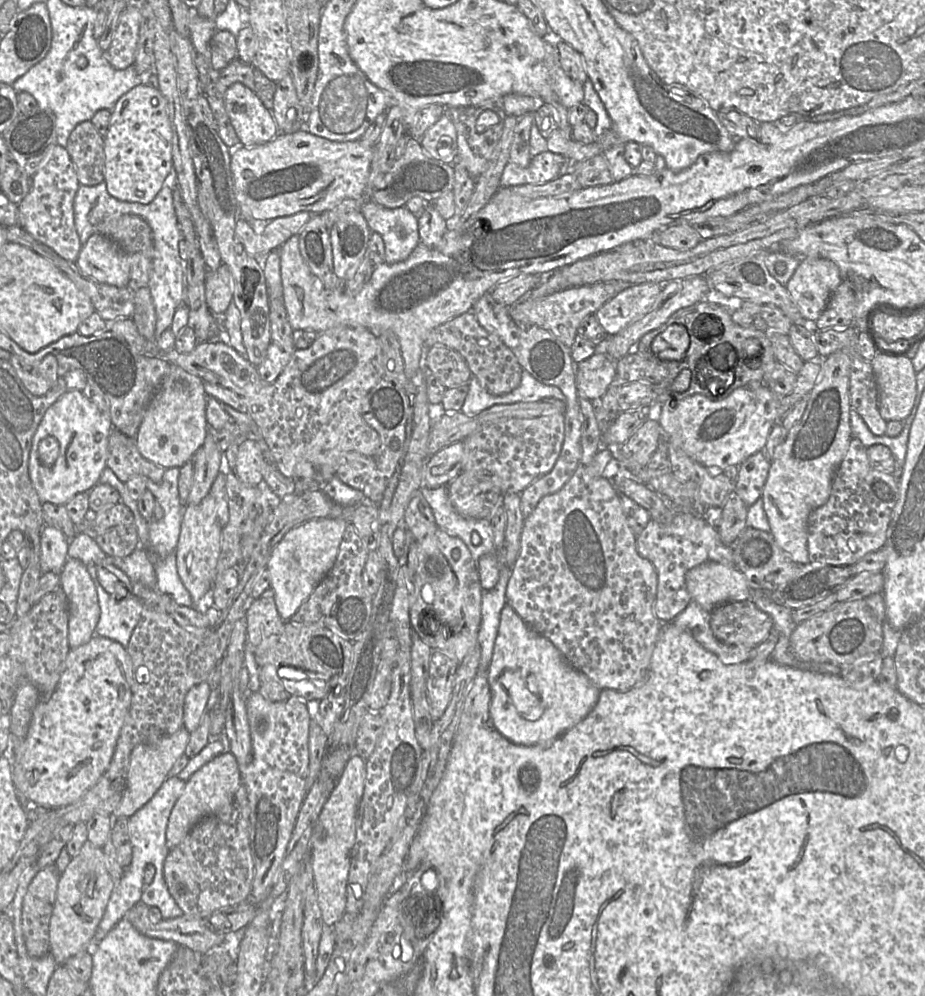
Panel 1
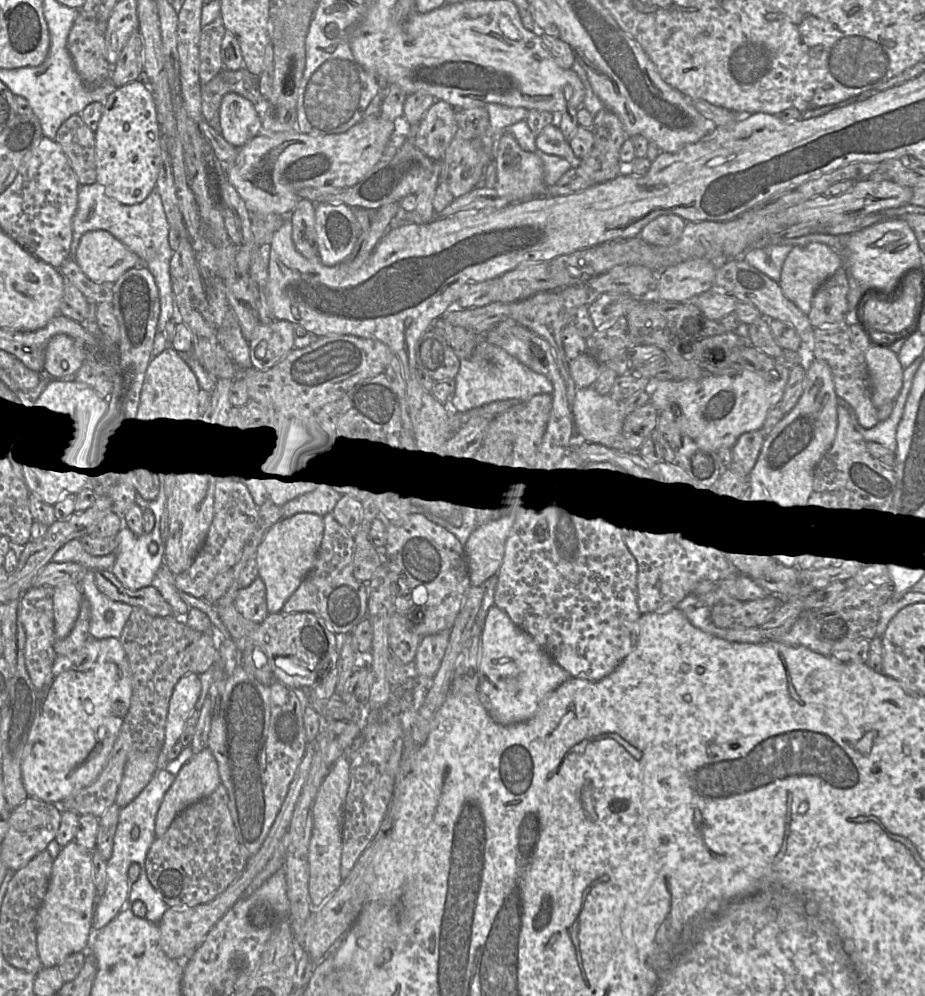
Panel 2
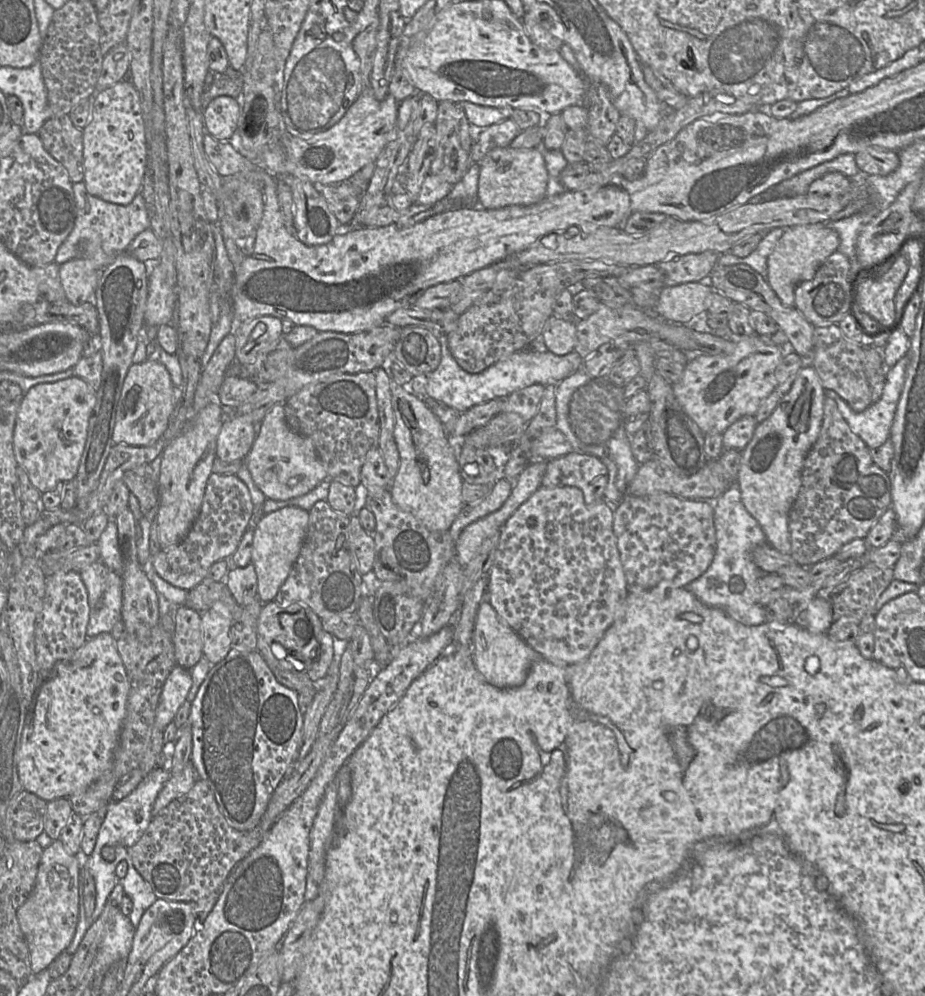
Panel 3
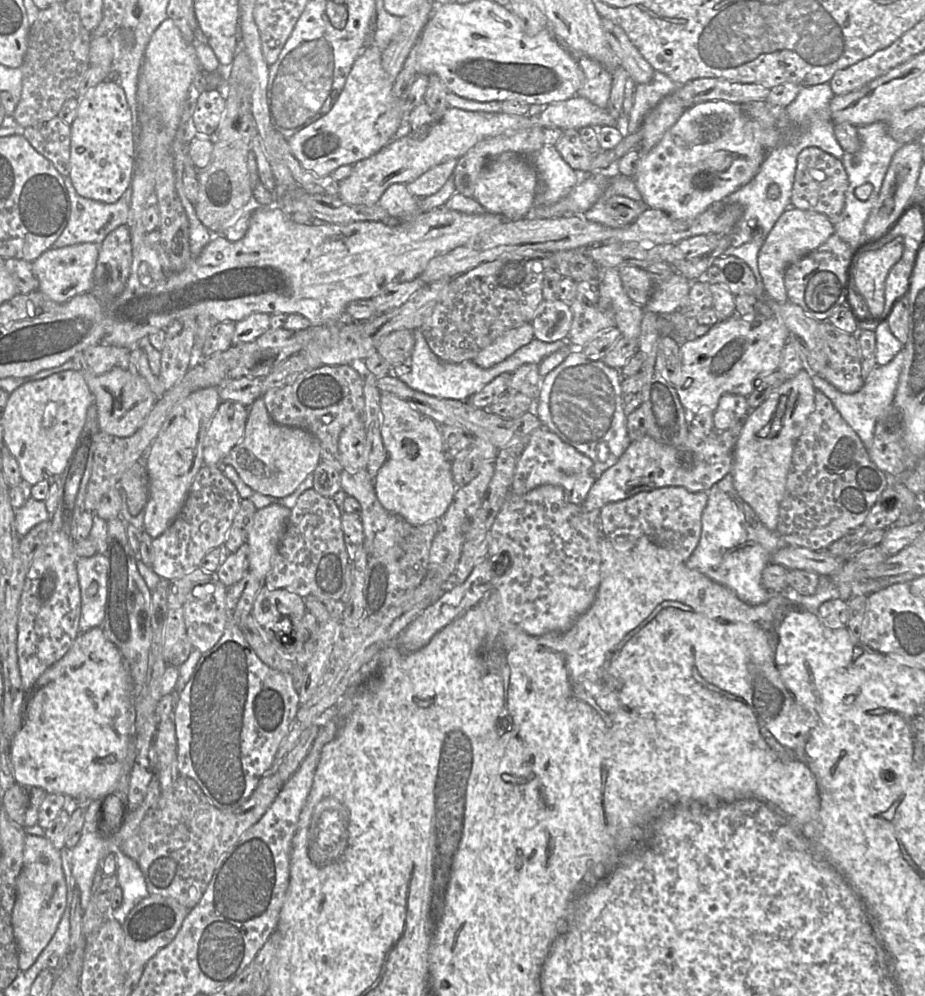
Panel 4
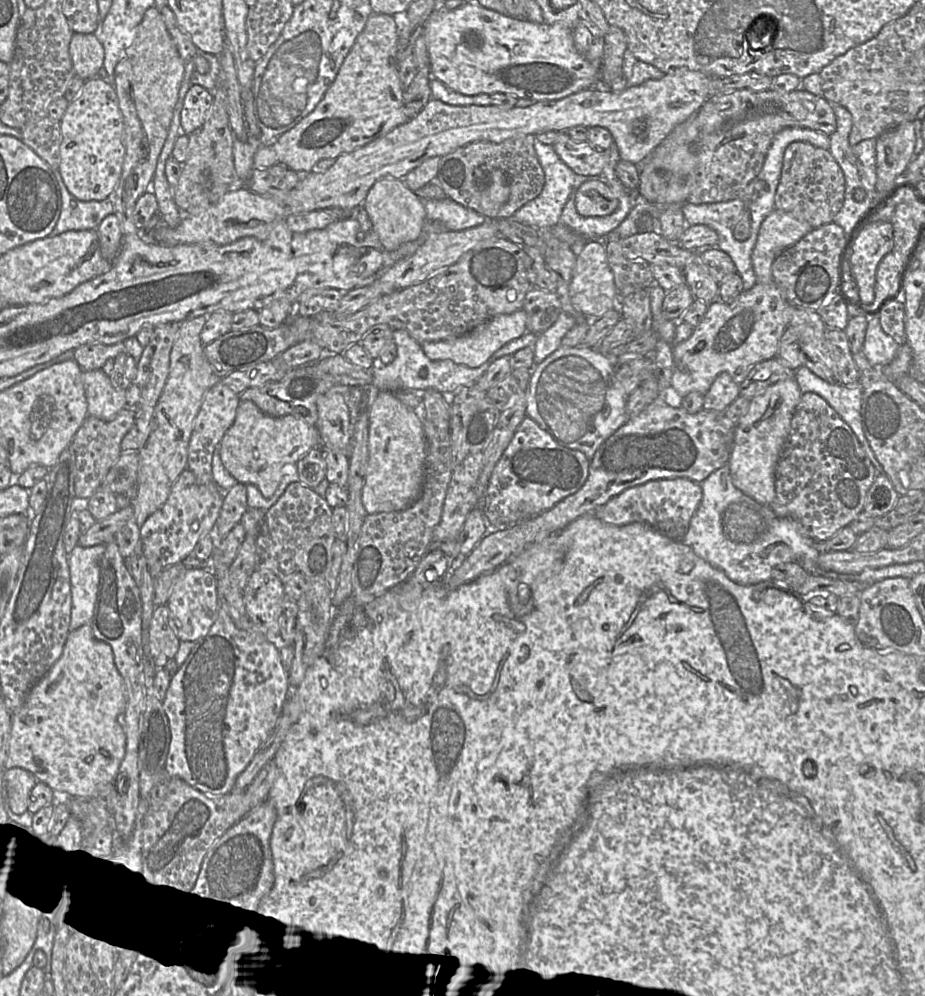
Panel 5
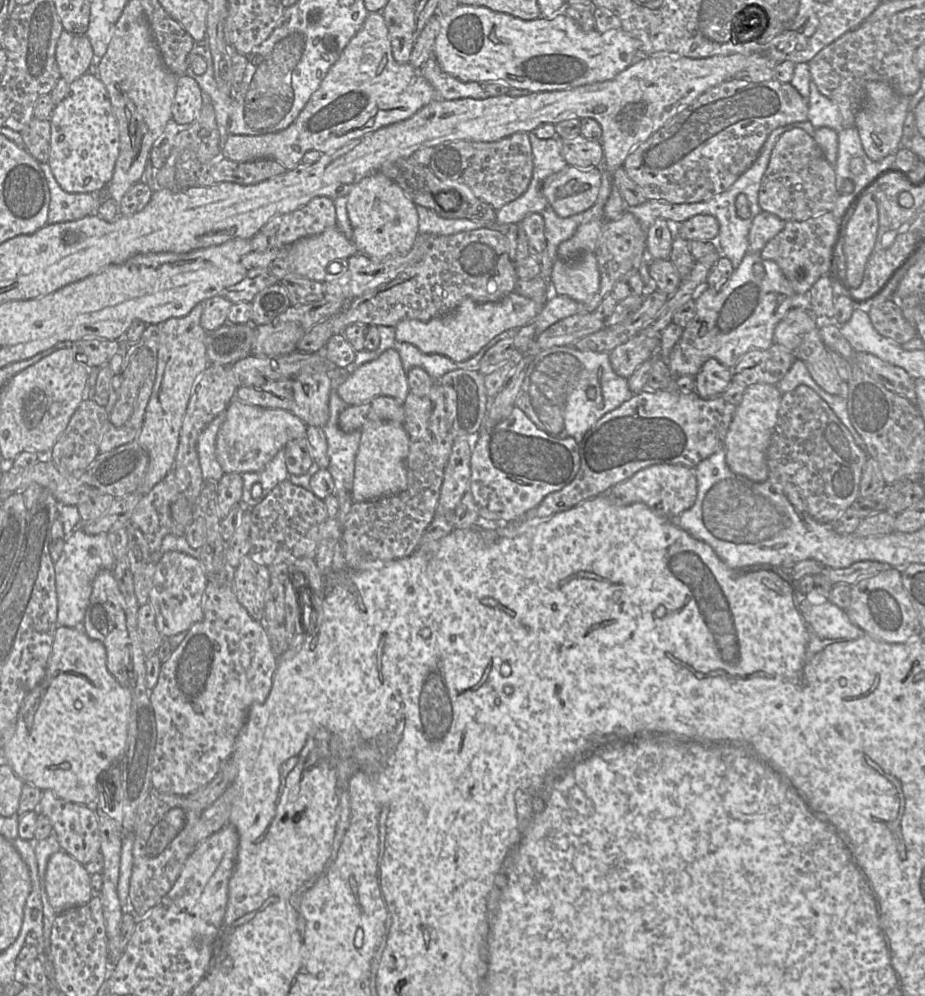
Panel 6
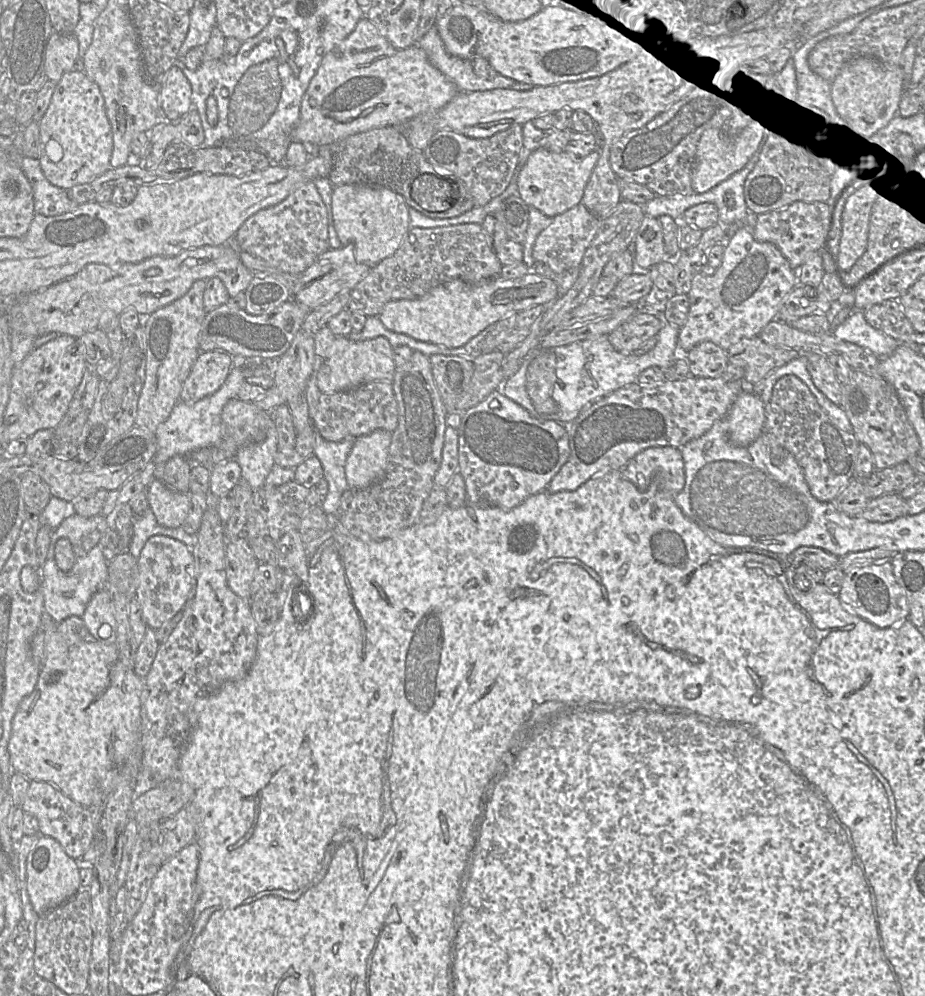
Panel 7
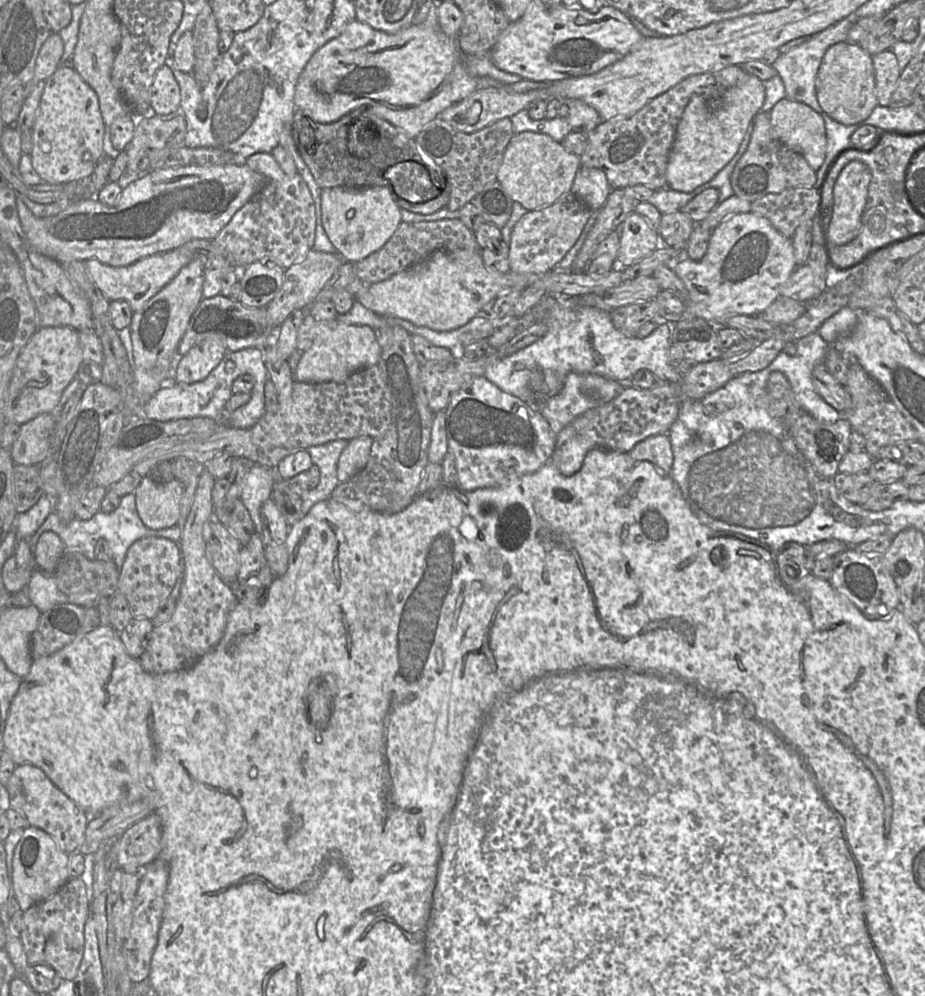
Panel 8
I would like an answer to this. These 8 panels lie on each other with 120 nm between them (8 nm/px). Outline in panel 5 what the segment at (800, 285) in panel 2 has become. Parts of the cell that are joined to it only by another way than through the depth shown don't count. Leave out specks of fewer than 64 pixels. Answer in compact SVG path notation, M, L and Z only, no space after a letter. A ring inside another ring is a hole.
M774 210L761 223L751 260L757 281L774 284L772 265L787 248L797 243L813 227L792 215Z

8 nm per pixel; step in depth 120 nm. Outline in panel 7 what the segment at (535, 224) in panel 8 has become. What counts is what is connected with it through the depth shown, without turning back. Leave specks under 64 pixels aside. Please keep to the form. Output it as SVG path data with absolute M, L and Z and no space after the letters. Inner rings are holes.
M580 203L566 212L551 218L551 222L536 238L533 246L535 263L544 263L557 274L580 268L586 250L595 238L600 219Z

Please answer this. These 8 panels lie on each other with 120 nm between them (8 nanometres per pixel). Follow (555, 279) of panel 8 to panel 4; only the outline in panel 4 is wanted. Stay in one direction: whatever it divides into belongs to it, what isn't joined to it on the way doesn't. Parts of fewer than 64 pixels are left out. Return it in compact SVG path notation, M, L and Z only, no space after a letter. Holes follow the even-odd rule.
M524 323L497 337L489 346L481 350L472 362L481 368L493 367L534 338L531 323Z

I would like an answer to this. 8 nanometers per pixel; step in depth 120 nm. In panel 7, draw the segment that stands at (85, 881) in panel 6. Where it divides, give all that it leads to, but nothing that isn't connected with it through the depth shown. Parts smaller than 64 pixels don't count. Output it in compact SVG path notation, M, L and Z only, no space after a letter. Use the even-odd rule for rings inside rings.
M41 836L27 857L26 889L31 905L38 914L46 913L61 905L81 888L80 868L53 838Z

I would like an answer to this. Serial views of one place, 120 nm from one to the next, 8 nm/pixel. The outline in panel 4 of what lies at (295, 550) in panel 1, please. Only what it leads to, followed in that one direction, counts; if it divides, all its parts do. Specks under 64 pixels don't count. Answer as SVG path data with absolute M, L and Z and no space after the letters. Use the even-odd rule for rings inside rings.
M273 504L256 510L254 514L247 538L249 572L263 584L290 512L285 506Z

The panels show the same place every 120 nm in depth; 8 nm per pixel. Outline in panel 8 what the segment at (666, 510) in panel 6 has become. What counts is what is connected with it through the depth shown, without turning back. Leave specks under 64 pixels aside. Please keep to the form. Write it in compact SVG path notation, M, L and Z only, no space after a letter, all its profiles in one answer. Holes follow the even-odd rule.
M668 434L650 436L637 443L629 453L634 460L649 461L660 472L671 475L674 456Z

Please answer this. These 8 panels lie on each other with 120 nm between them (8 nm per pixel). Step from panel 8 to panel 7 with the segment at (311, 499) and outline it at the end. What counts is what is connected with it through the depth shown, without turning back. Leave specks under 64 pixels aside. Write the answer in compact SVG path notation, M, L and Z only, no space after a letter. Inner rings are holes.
M315 433L314 454L322 463L328 492L320 507L327 515L335 514L342 494L349 488L345 475L345 463L354 444L353 438L332 442Z

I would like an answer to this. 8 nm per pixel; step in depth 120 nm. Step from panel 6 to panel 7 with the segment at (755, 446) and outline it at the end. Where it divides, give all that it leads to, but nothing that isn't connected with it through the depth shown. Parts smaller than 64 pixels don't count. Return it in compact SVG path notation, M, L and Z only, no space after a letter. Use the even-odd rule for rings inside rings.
M742 391L728 415L729 440L738 446L748 446L763 432L766 420L765 404L752 391Z

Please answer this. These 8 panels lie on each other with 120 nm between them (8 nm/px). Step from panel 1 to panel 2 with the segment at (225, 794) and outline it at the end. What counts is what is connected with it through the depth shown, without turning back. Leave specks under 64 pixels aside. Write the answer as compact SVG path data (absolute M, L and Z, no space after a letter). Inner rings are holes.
M204 748L194 754L175 775L163 798L156 816L156 836L164 835L180 812L210 795L220 784L218 765L212 751Z

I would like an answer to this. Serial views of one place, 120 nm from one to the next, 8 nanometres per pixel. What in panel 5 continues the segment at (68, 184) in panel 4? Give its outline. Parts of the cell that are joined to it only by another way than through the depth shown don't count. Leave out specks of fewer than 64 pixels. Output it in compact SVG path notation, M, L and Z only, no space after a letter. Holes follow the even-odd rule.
M59 176L56 182L61 195L61 212L51 236L72 230L97 230L101 221L114 213L112 200L81 201L72 196Z

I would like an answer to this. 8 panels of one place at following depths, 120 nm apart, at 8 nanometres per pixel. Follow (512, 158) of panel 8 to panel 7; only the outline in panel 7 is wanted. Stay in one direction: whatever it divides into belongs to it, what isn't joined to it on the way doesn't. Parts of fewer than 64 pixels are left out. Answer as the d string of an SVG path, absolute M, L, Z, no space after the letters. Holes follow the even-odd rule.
M539 148L529 155L517 173L519 196L529 207L535 207L549 218L562 214L582 203L585 187L598 159L599 149L577 161L565 151Z

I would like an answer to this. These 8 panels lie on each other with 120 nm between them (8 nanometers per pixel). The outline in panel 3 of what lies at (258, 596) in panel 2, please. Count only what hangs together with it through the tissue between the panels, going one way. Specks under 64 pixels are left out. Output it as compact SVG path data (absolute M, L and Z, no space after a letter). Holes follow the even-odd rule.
M252 563L229 569L223 582L239 605L247 605L259 599L257 575Z

